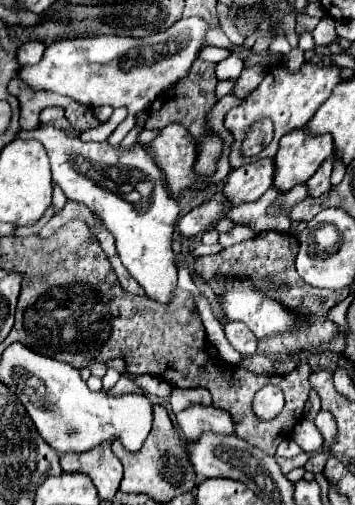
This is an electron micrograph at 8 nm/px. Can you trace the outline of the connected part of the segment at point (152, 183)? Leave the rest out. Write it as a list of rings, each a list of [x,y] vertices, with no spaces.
[[[51,124],[37,126],[35,130],[29,130],[29,132],[21,130],[17,136],[35,138],[45,146],[47,156],[51,158],[53,182],[57,182],[61,186],[67,200],[89,206],[91,212],[95,216],[99,216],[103,220],[103,224],[107,226],[107,230],[115,236],[117,252],[119,252],[123,266],[145,288],[147,296],[155,302],[169,302],[173,296],[173,288],[177,284],[177,266],[173,264],[175,254],[171,250],[171,242],[173,242],[175,222],[179,220],[179,206],[167,194],[163,174],[157,168],[157,164],[149,158],[149,154],[143,150],[143,146],[137,144],[127,150],[127,148],[113,148],[107,142],[77,142],[75,136],[69,136],[67,132],[63,132]]]

